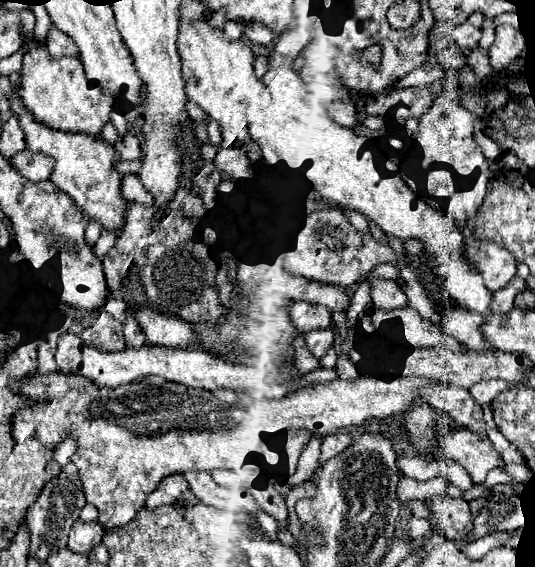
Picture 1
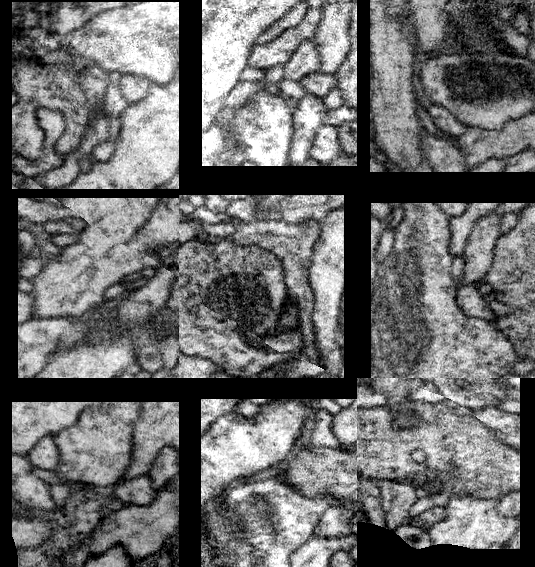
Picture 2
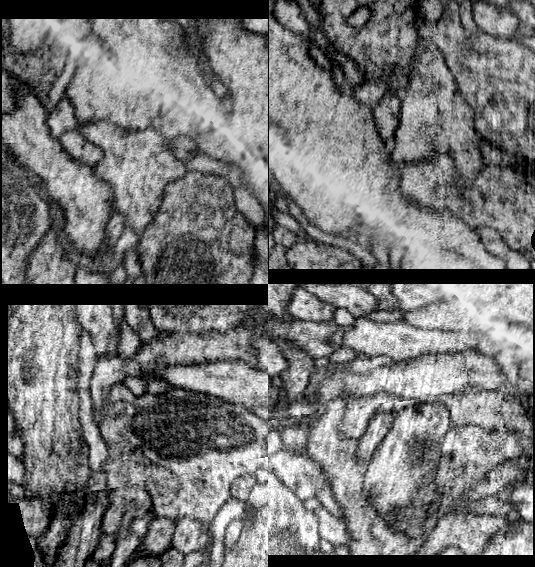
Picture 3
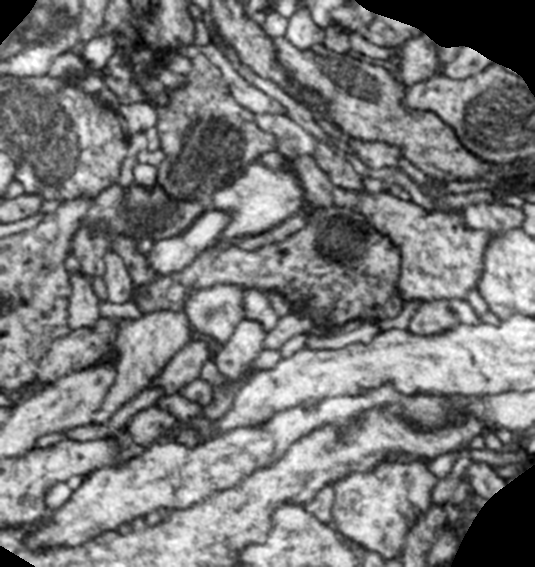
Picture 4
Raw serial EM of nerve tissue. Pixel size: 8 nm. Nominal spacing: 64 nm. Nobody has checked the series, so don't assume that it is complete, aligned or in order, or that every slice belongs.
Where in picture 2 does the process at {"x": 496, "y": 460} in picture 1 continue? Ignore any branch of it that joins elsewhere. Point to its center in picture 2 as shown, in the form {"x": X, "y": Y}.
{"x": 428, "y": 3}

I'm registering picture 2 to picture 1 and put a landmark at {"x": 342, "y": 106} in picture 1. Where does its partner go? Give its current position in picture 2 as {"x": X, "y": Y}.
{"x": 102, "y": 144}

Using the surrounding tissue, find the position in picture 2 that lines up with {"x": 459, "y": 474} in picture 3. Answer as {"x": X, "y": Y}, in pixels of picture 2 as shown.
{"x": 489, "y": 44}

